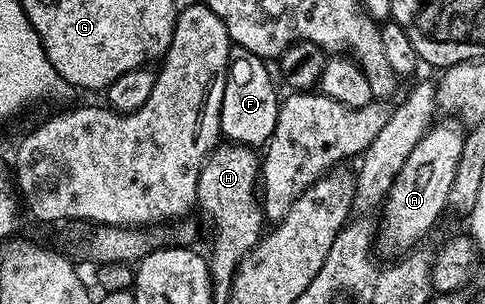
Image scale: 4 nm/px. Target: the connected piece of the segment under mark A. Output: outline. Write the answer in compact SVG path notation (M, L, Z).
M442 118L446 120L439 119L437 123L426 129L426 133L420 138L420 142L416 142L416 146L412 150L412 154L408 154L408 158L404 162L404 166L400 166L400 174L396 174L396 182L392 182L392 190L387 194L384 203L381 205L380 213L382 212L382 224L380 220L380 227L376 232L376 248L379 253L383 252L383 257L398 258L403 254L409 253L411 250L417 249L418 244L422 239L425 238L426 234L429 232L430 227L437 222L442 216L442 211L445 213L448 208L448 194L452 190L452 178L456 178L456 162L460 162L460 150L464 150L464 138L466 137L466 132L464 131L463 125L459 123L457 119L454 118Z

